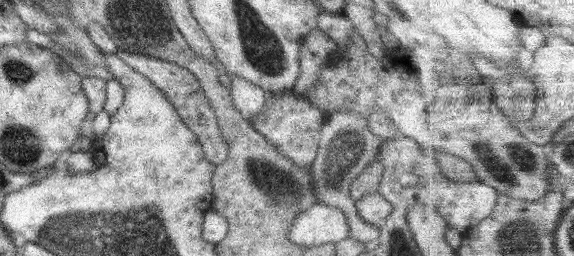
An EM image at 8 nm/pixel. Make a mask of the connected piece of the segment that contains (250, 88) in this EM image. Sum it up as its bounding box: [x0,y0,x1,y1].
[228,76,268,122]

